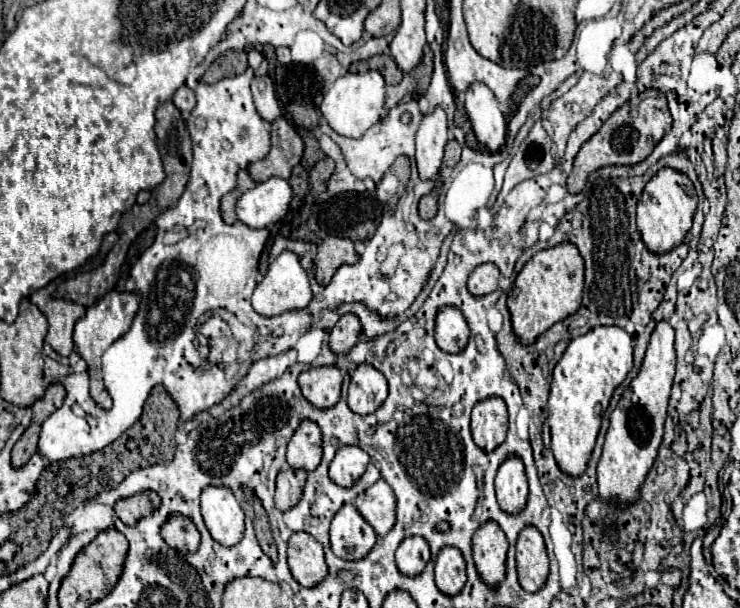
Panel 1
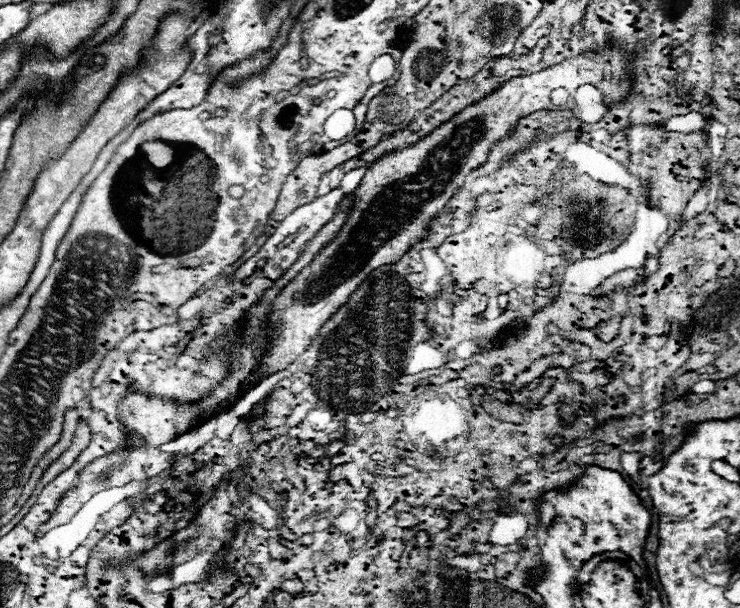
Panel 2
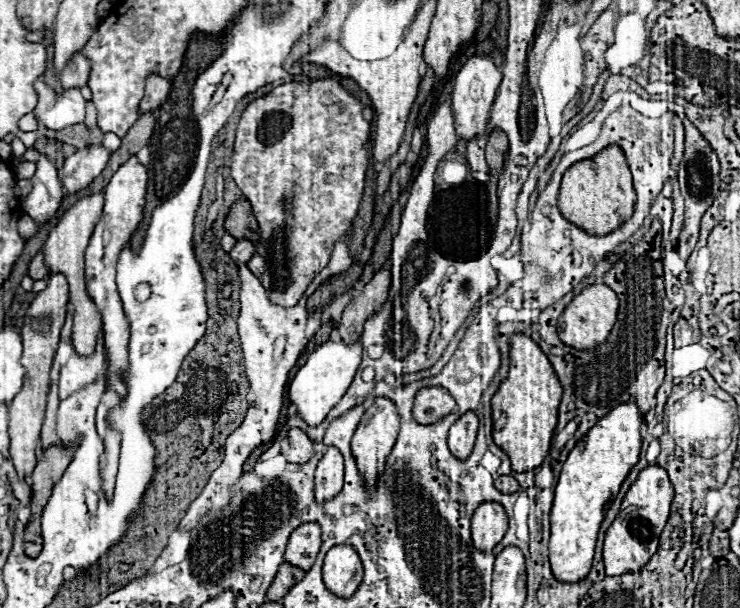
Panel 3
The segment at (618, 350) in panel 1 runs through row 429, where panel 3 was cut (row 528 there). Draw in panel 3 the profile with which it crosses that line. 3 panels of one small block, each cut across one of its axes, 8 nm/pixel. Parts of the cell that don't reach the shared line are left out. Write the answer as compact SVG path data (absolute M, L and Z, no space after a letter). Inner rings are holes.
M620 404L576 444L562 466L554 506L550 514L550 568L558 582L582 582L594 560L594 546L610 500L616 498L622 482L640 458L642 416L636 404Z

